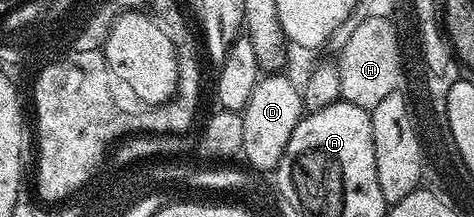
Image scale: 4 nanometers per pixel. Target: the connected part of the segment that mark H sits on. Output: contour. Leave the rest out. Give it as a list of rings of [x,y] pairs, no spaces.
[[[371,16],[363,17],[363,22],[358,22],[350,30],[350,35],[346,38],[346,43],[342,46],[342,51],[336,57],[336,65],[338,67],[338,76],[340,80],[340,98],[343,102],[351,102],[363,108],[371,108],[376,104],[382,103],[382,94],[390,91],[394,87],[396,80],[399,79],[398,54],[395,54],[395,45],[399,42],[399,35],[395,27],[384,26],[383,21],[375,21]]]

